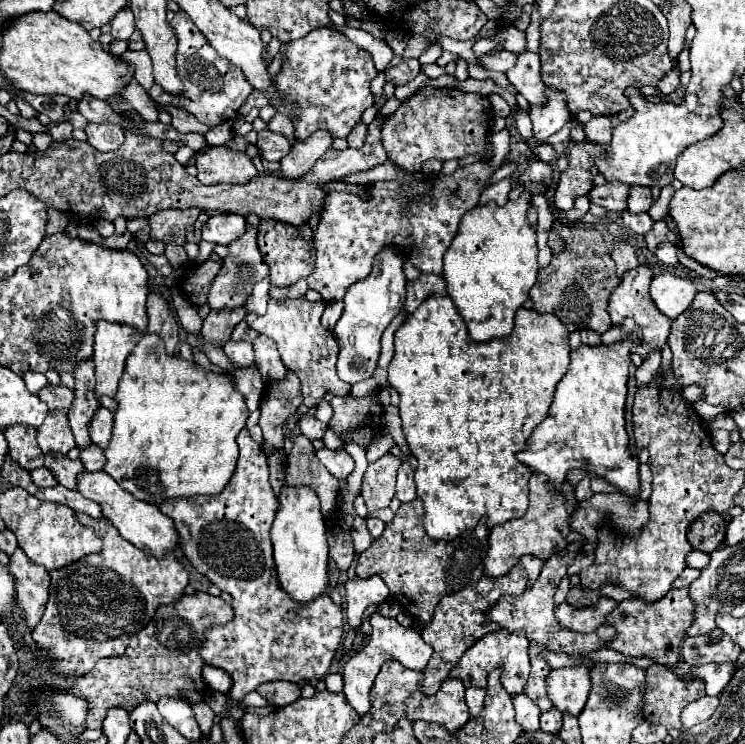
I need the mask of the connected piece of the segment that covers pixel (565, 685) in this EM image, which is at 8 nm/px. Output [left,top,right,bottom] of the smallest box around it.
[548,668,590,716]

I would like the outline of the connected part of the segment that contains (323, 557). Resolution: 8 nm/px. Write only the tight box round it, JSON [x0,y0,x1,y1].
[272,486,328,602]

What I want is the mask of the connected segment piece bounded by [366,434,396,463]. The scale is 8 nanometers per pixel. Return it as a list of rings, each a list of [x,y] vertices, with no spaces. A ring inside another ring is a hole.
[[[389,434],[378,435],[369,445],[366,456],[369,463],[375,462],[378,458],[390,451],[396,444]]]

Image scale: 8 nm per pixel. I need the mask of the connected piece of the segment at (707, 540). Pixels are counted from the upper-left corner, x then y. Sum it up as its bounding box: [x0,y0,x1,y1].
[688,512,726,554]

